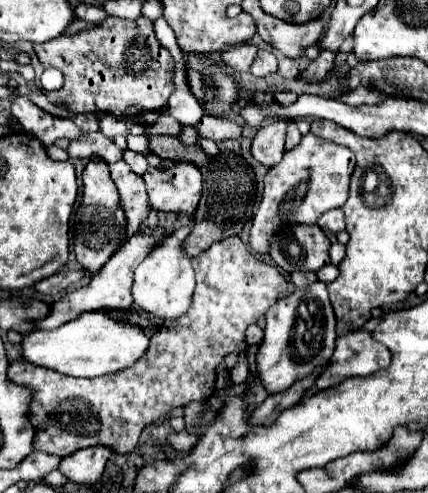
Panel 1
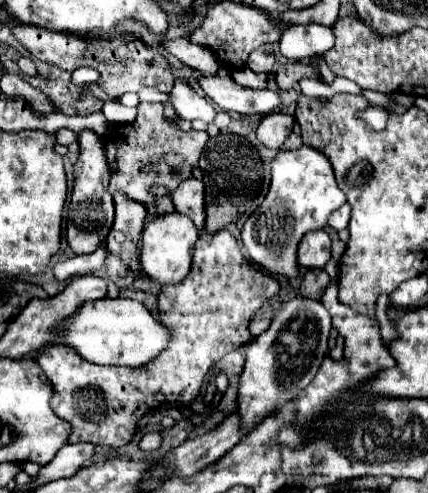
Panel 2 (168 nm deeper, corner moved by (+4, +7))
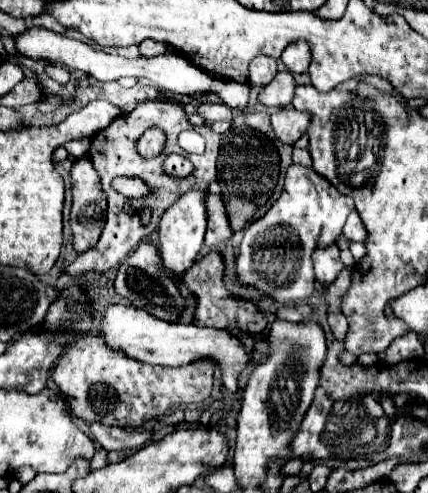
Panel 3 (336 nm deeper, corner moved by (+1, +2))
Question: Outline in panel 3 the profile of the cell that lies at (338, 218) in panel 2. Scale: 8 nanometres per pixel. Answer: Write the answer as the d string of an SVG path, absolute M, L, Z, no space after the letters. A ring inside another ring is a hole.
M351 211L351 215L347 217L347 223L343 227L343 235L349 241L365 241L367 239L367 231L363 229L363 223L355 211Z

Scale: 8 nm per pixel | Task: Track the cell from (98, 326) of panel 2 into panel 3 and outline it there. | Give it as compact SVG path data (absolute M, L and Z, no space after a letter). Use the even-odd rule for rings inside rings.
M109 305L103 311L99 337L105 341L105 345L111 351L121 351L129 359L149 363L149 365L179 367L203 357L211 357L223 369L223 385L231 393L237 391L239 375L245 371L249 363L249 355L245 353L241 341L231 331L183 325L183 323L167 323L167 321L155 319L145 309L137 309L133 305Z

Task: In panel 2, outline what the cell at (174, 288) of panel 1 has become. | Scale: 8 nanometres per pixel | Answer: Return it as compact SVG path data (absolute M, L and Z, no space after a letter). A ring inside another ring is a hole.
M170 212L146 222L142 232L142 248L140 258L146 274L160 284L174 284L186 278L192 264L192 250L198 240L198 228L188 220L188 216L180 212Z

